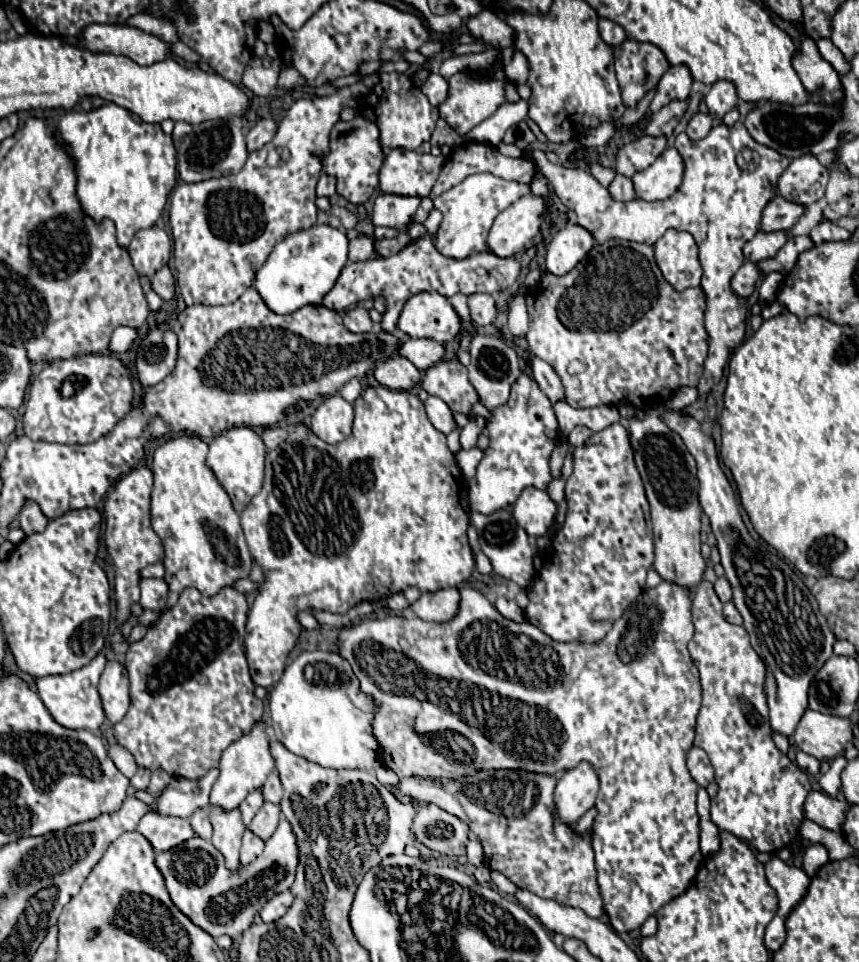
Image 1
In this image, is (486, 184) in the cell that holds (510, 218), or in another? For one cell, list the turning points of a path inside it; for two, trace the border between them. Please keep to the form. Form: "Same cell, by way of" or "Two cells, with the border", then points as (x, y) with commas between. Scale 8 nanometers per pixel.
Two cells, with the border (487, 251), (485, 243), (494, 220), (506, 208), (509, 208), (520, 198), (523, 198), (523, 195), (531, 193)

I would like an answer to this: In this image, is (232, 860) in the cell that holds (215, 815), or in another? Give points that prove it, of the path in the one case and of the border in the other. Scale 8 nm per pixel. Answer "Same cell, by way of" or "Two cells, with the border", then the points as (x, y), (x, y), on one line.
Same cell, by way of (227, 837)

